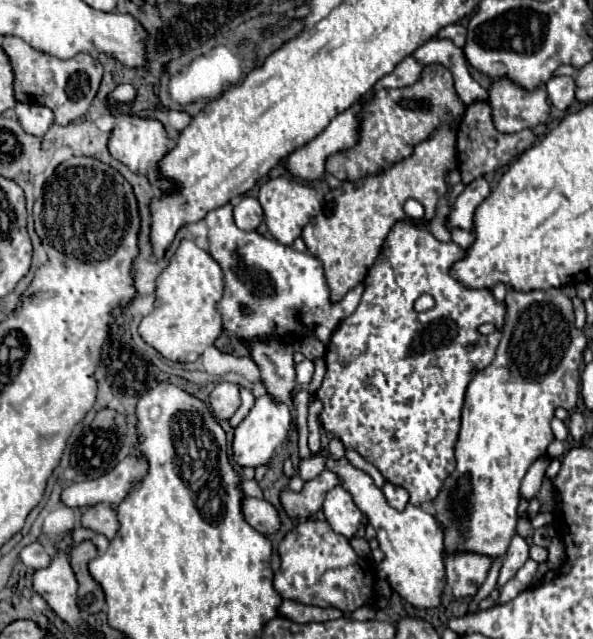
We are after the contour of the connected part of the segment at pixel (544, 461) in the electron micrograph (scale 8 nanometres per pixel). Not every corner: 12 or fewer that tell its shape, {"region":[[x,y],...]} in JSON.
{"region":[[544,455],[528,469],[520,497],[530,501],[538,495],[550,465]]}

